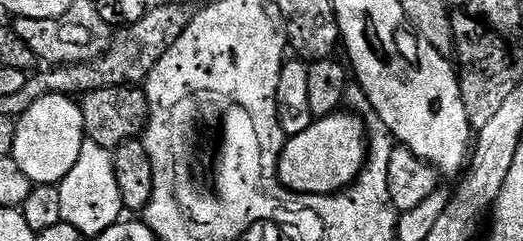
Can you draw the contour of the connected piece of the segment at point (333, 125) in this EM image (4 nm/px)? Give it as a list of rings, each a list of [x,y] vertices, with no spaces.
[[[337,112],[312,121],[306,132],[288,138],[281,152],[279,179],[296,194],[337,194],[359,177],[368,156],[364,119],[352,112]]]

